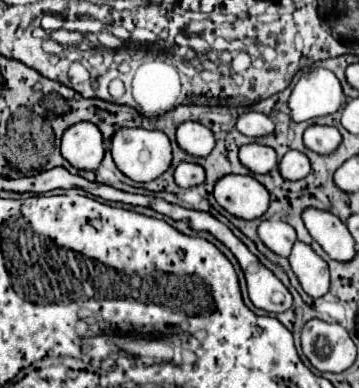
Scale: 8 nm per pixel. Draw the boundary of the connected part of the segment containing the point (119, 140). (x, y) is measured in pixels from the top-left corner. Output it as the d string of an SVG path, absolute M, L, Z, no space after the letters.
M121 128L119 132L115 132L115 136L111 138L111 154L117 168L127 178L139 184L159 178L163 172L169 170L173 160L169 138L159 130L145 130L145 128Z

